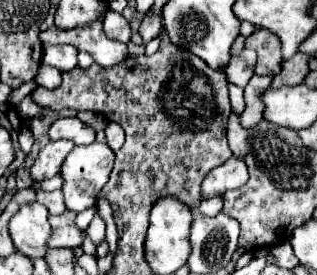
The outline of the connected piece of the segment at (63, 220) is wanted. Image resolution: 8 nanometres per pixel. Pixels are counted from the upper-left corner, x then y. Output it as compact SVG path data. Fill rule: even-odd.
M66 210L62 216L50 216L48 222L52 226L52 236L46 246L50 248L74 248L82 244L82 230L74 226L76 214Z

